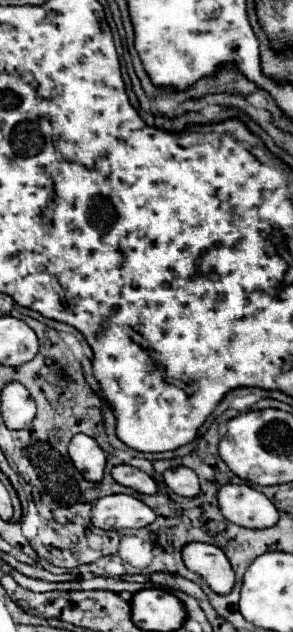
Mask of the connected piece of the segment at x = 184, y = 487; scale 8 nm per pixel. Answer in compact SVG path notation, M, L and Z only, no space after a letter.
M179 466L179 468L171 468L163 474L165 484L179 496L197 496L199 494L199 478L191 468Z

